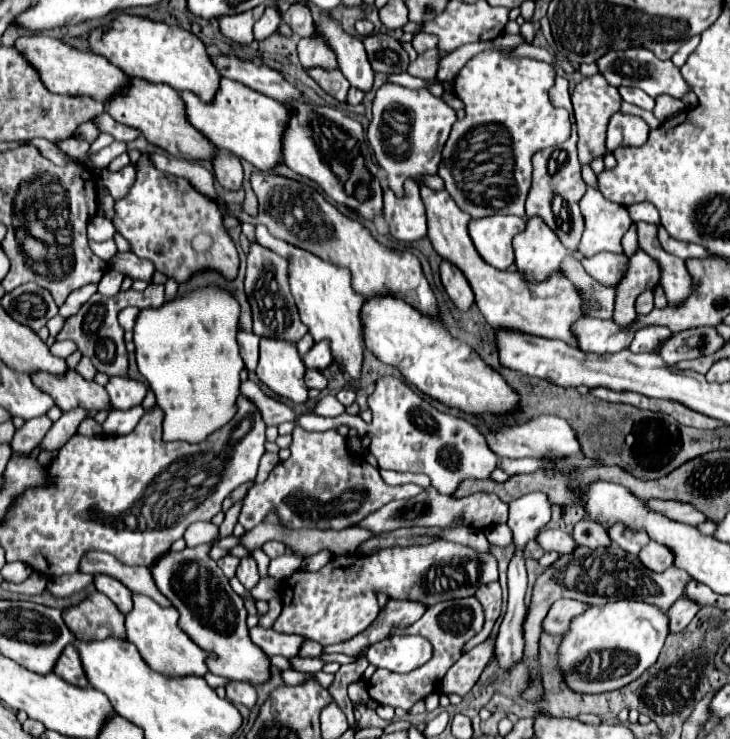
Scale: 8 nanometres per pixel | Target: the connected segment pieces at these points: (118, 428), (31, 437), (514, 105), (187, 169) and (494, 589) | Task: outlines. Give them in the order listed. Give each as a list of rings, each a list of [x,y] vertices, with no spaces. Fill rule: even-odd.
[[[135,406],[131,410],[111,410],[109,418],[103,422],[103,430],[105,434],[113,434],[113,436],[127,434],[137,426],[141,416],[143,416],[141,406]]]
[[[47,416],[43,418],[31,418],[31,422],[25,422],[23,428],[19,428],[13,436],[13,450],[15,452],[31,452],[35,446],[41,444],[43,436],[47,434],[47,430],[51,428],[51,420]]]
[[[511,48],[483,50],[473,56],[455,78],[455,94],[465,104],[465,118],[453,124],[451,136],[443,148],[439,176],[445,180],[445,188],[457,206],[471,218],[493,214],[515,214],[523,218],[525,198],[531,188],[531,156],[571,136],[569,114],[563,108],[555,108],[547,98],[549,88],[555,84],[555,66],[535,58],[517,58],[511,56],[511,52]]]
[[[153,154],[153,164],[155,168],[175,174],[175,176],[183,176],[185,180],[189,180],[201,194],[205,194],[211,200],[217,200],[217,190],[215,190],[215,176],[199,162],[189,162],[189,160],[181,160],[181,158],[167,158],[161,154]]]
[[[491,582],[487,586],[481,586],[475,596],[477,596],[477,600],[481,602],[481,606],[485,610],[485,626],[475,638],[471,638],[465,644],[463,654],[467,654],[471,648],[475,648],[477,644],[481,644],[483,640],[489,638],[489,634],[493,630],[493,624],[495,624],[495,620],[499,618],[499,612],[501,612],[501,586],[499,586],[499,582]]]

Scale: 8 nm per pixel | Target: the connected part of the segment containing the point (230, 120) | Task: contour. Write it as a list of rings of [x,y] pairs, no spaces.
[[[221,78],[219,92],[215,92],[211,102],[203,102],[189,90],[179,92],[179,96],[185,106],[187,122],[201,130],[201,134],[207,136],[217,148],[245,158],[261,172],[269,172],[275,168],[275,164],[281,162],[281,136],[289,120],[287,106],[281,102],[275,102],[273,98],[267,98],[265,94],[259,94],[239,82],[231,82],[229,78]]]

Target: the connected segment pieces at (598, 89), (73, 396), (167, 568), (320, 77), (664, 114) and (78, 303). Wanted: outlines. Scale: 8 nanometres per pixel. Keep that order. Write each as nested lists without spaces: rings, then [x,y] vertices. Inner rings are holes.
[[[595,74],[595,76],[589,76],[589,78],[581,80],[575,86],[575,92],[571,94],[571,100],[573,100],[573,110],[575,110],[577,134],[579,134],[579,142],[577,142],[579,162],[581,164],[591,164],[591,160],[595,160],[595,158],[605,158],[605,154],[607,154],[607,150],[605,150],[607,122],[619,110],[619,106],[623,102],[619,90],[615,86],[611,86],[609,82],[605,82],[605,78],[601,74]]]
[[[67,370],[67,374],[33,372],[31,380],[37,388],[47,392],[63,412],[77,406],[83,406],[87,410],[111,410],[105,388],[97,382],[87,382],[75,370]]]
[[[211,544],[185,548],[181,552],[169,552],[151,566],[151,576],[159,590],[171,600],[173,608],[179,612],[179,628],[193,638],[193,642],[215,654],[215,658],[207,658],[209,672],[217,676],[225,676],[229,680],[245,680],[249,684],[261,684],[269,678],[269,658],[255,646],[249,638],[249,630],[245,624],[247,610],[245,602],[239,594],[235,594],[229,586],[229,580],[221,572],[215,560],[209,556]]]
[[[311,68],[307,70],[309,76],[333,98],[337,98],[339,102],[347,102],[347,90],[351,88],[351,84],[343,78],[341,70],[321,70],[321,68]]]
[[[659,96],[657,98],[657,104],[655,104],[655,110],[653,114],[659,118],[659,120],[669,120],[673,118],[675,114],[683,112],[685,110],[685,104],[681,100],[671,100],[671,96]]]
[[[87,284],[87,286],[83,286],[83,288],[73,290],[73,292],[69,294],[67,302],[59,308],[59,314],[61,314],[63,318],[75,316],[75,314],[81,310],[81,306],[83,306],[95,292],[97,292],[97,284]]]

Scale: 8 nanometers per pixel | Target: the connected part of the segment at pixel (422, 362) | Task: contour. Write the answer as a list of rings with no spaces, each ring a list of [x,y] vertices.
[[[365,298],[361,318],[367,350],[381,362],[395,366],[425,396],[469,414],[505,414],[517,410],[519,396],[505,384],[499,372],[489,368],[469,344],[451,336],[441,322],[431,320],[401,298]]]

